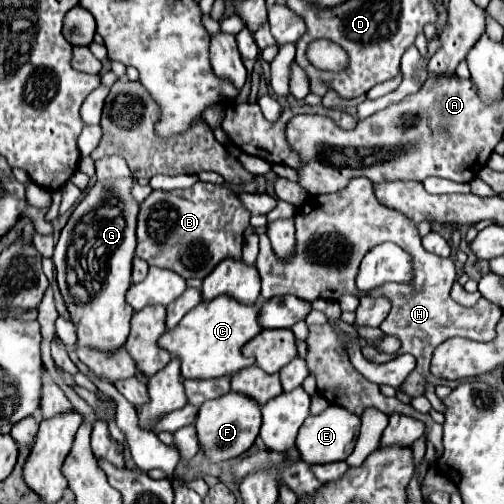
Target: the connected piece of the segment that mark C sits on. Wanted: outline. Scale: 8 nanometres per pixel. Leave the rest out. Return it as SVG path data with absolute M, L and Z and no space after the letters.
M216 297L216 301L202 301L190 313L186 313L174 329L168 329L158 339L158 345L182 361L184 379L212 379L222 375L234 375L236 371L254 365L252 359L246 359L242 355L242 345L262 331L258 323L258 313L258 305L236 305L232 297Z

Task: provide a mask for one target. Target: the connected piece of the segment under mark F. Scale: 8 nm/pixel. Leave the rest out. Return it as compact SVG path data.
M228 391L224 397L204 401L204 405L198 411L198 419L196 419L198 441L202 445L202 451L206 453L206 457L212 463L236 459L238 455L248 451L252 447L254 439L258 437L260 425L262 425L260 405L254 399L250 399L248 395L236 393L236 391Z

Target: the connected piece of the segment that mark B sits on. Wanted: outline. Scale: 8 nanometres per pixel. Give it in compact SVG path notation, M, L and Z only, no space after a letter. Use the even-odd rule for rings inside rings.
M194 183L190 189L174 189L174 191L152 191L142 203L138 213L138 227L136 227L136 255L144 259L148 265L164 267L178 273L184 279L198 277L204 279L212 273L212 269L226 257L240 259L242 245L244 245L244 231L248 229L250 213L242 207L238 194L224 185L212 183Z

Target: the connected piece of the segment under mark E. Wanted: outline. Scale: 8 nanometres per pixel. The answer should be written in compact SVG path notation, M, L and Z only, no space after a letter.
M330 405L324 413L310 415L304 421L296 439L296 449L300 451L302 461L308 465L326 465L326 463L344 461L354 451L358 433L360 433L360 417L346 411L344 407Z

